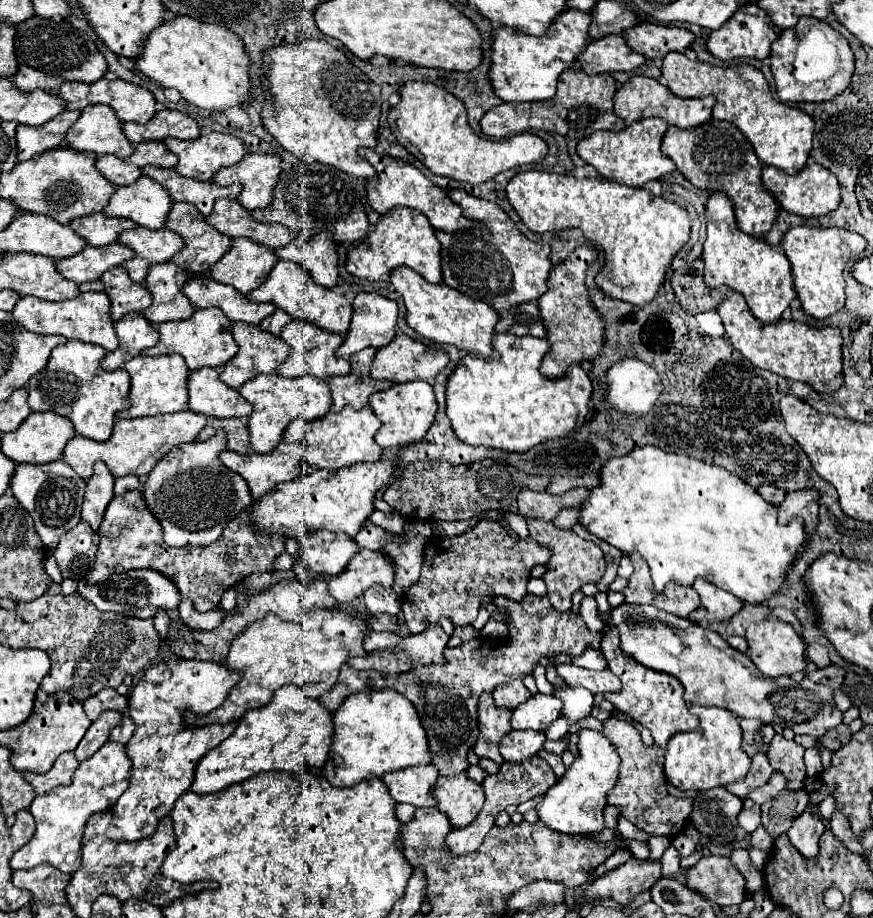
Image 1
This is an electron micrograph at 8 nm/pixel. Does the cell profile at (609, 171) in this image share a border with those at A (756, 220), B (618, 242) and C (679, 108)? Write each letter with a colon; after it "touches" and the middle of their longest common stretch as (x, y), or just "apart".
A: touches (665, 154)
B: touches (619, 183)
C: touches (650, 117)

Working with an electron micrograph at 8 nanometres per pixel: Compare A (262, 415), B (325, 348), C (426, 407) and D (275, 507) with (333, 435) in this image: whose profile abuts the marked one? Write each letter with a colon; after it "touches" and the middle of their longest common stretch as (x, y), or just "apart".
A: touches (321, 416)
B: apart
C: touches (378, 428)
D: touches (350, 466)

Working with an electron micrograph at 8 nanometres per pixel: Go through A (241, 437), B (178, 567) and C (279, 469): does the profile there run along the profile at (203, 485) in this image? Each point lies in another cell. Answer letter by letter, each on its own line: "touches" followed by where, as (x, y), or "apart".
A: touches (213, 435)
B: touches (187, 545)
C: touches (235, 472)

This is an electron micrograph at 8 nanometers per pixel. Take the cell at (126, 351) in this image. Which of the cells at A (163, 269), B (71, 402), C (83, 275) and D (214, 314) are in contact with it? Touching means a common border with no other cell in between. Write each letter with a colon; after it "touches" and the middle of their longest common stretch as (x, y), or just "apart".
A: touches (148, 320)
B: touches (108, 370)
C: apart
D: touches (155, 343)

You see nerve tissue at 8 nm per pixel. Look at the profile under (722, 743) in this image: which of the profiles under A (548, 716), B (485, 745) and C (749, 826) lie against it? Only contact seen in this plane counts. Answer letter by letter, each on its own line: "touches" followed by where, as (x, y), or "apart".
A: apart
B: apart
C: apart

